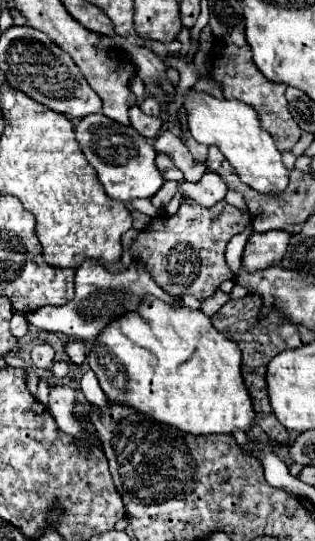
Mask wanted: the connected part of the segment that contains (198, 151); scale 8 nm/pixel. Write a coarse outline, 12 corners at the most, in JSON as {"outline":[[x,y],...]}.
{"outline":[[182,131],[182,141],[192,151],[196,161],[206,161],[208,147],[194,141],[188,131]]}

